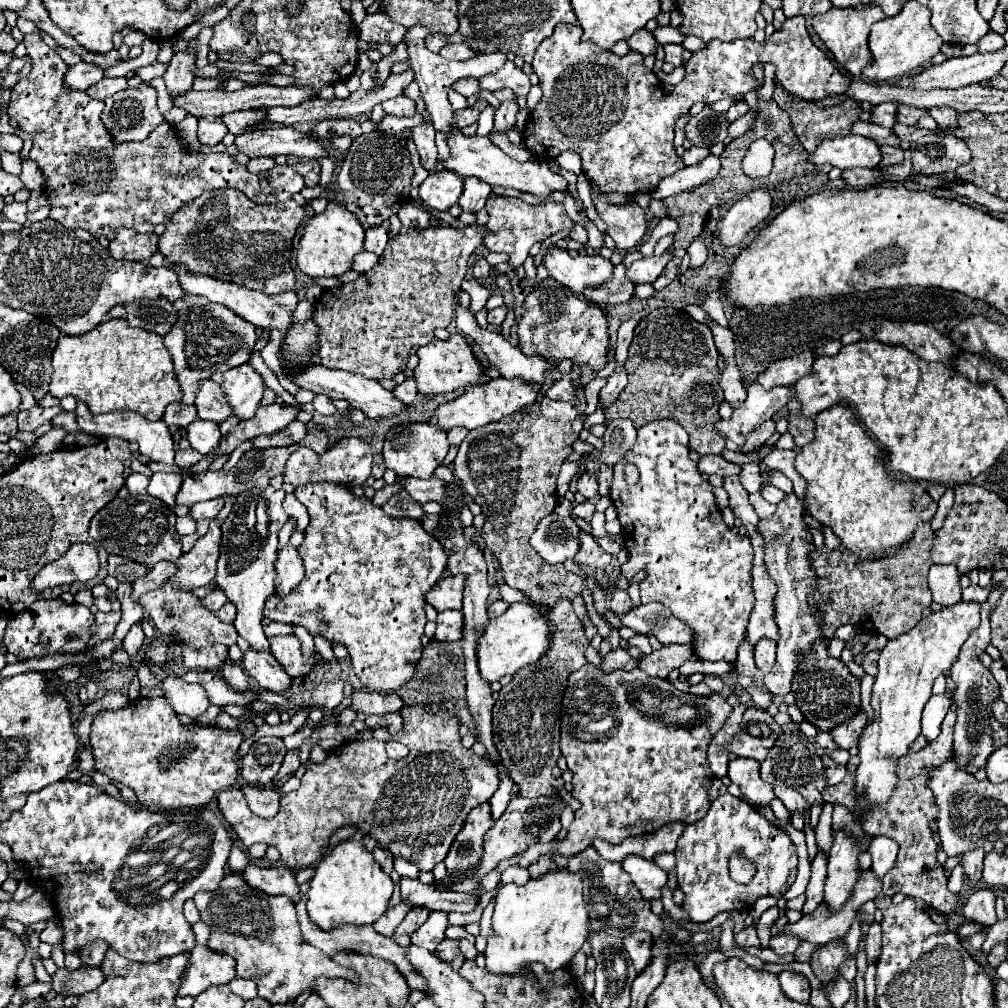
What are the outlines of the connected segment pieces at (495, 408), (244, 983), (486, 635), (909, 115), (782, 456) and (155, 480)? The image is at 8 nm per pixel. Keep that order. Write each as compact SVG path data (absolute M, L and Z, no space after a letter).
M499 376L499 378L493 378L493 380L489 380L481 386L473 386L471 390L467 390L465 394L455 398L453 402L447 402L447 404L439 406L433 414L433 418L429 420L429 424L437 426L437 428L443 428L443 430L449 430L453 426L465 426L467 430L475 430L475 428L481 428L485 424L499 422L501 418L521 410L523 406L533 404L539 390L541 390L539 382L527 382L527 380L521 380L521 378L507 380L507 378Z
M233 978L233 980L229 982L229 988L231 988L237 996L241 996L241 998L245 998L245 1000L251 1000L251 998L257 996L257 986L253 984L253 980Z
M527 602L509 604L507 612L489 620L487 628L477 640L477 664L487 682L495 682L507 674L515 674L519 668L533 664L549 648L549 620L537 608Z
M901 104L901 106L897 108L897 116L895 116L895 120L901 122L901 124L907 124L907 126L913 126L913 124L917 124L919 118L925 116L925 114L929 114L929 112L927 112L927 110L913 108L913 106L903 106L903 104Z
M771 448L771 452L763 458L761 466L765 464L765 468L781 470L787 478L791 478L797 496L803 500L803 498L805 498L805 480L801 480L801 476L797 474L793 462L795 462L795 450L779 450L779 448Z
M157 472L157 474L151 474L147 492L173 508L177 490L181 488L181 482L183 482L183 476L179 472L169 472L169 474L167 472Z

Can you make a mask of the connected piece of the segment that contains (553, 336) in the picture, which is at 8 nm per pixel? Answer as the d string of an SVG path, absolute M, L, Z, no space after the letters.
M553 278L539 282L525 300L525 312L517 326L519 344L527 346L527 356L541 356L547 360L571 360L577 366L587 364L591 370L599 372L605 368L605 358L609 352L607 318L599 306L579 300L569 288L557 284Z

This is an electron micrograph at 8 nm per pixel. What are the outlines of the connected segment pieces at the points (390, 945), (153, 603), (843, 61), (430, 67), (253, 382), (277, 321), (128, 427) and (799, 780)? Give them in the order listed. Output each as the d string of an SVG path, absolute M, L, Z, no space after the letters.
M301 896L301 902L297 904L297 918L299 918L299 924L301 924L301 932L303 932L303 936L305 936L305 940L307 940L309 944L317 946L319 950L323 950L323 952L329 954L329 956L333 956L335 950L355 950L355 952L361 952L361 954L379 956L379 958L383 958L383 960L387 960L387 962L391 962L391 964L397 966L397 970L405 976L407 986L409 986L411 990L421 990L421 992L427 994L427 982L425 982L425 978L419 976L417 968L409 962L405 948L401 948L399 944L395 944L389 936L383 936L383 934L375 932L371 926L349 926L349 924L342 924L342 928L325 932L321 930L321 928L317 928L317 924L313 924L313 922L309 920L307 910L305 910L305 900L307 900L307 896Z
M163 584L161 588L141 596L139 604L145 608L157 632L175 634L191 648L203 648L207 644L225 644L229 648L237 644L237 630L233 628L233 624L223 624L213 612L205 612L205 608L201 608L199 604L199 598L195 598L191 592L173 590L171 584Z
M859 4L853 8L831 8L825 14L813 16L811 26L815 30L815 34L823 40L823 44L829 48L829 52L835 56L835 60L847 70L851 72L855 78L861 78L861 70L865 66L869 66L871 60L871 52L867 46L867 36L871 30L871 24L883 20L885 14L879 6L875 4Z
M409 28L409 32L405 34L405 40L409 40L409 64L415 72L415 80L421 88L421 98L425 100L427 104L427 112L431 116L431 122L435 126L435 130L443 130L445 134L453 130L453 108L449 108L449 100L447 100L447 90L451 84L455 84L457 80L461 78L477 78L501 68L505 64L505 54L503 52L491 52L491 54L483 54L483 56L477 56L477 58L471 58L471 60L465 60L465 62L451 62L451 60L445 60L443 56L435 54L435 52L429 52L423 44L425 40L425 32L423 28Z
M241 364L223 374L221 388L227 394L227 400L233 406L233 412L239 418L247 420L249 416L255 414L263 398L265 380L253 370L251 364Z
M173 266L173 270L177 272L179 284L181 284L181 288L185 292L197 294L197 296L205 296L207 300L211 300L215 304L223 304L229 310L233 310L237 316L241 316L243 320L251 322L257 328L279 330L285 336L287 330L293 324L293 312L295 312L295 308L297 308L299 303L295 292L283 292L283 294L277 294L277 296L269 296L265 292L255 292L255 290L249 290L245 286L237 286L233 282L221 282L221 280L215 280L211 276L205 276L205 274L191 274L191 272L187 272L185 266Z
M77 400L77 424L83 432L93 434L93 436L117 436L123 438L127 442L137 442L139 444L139 452L143 456L149 456L153 462L163 462L163 464L173 464L173 456L175 456L175 448L173 448L173 440L171 440L171 432L167 428L167 424L163 420L157 422L149 422L145 416L141 416L139 412L127 410L127 412L109 412L109 414L99 414L93 416L87 408L85 402Z
M787 722L781 726L783 736L773 744L767 758L761 762L761 778L773 786L775 796L785 804L785 808L793 812L805 812L813 802L823 802L821 792L827 788L823 762L815 754L815 744L811 744L799 730L797 722Z

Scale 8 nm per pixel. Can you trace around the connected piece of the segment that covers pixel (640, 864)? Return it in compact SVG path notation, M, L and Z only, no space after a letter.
M629 854L623 858L621 868L631 876L635 886L641 890L643 900L653 902L661 898L661 888L667 884L667 872L661 870L653 860Z

